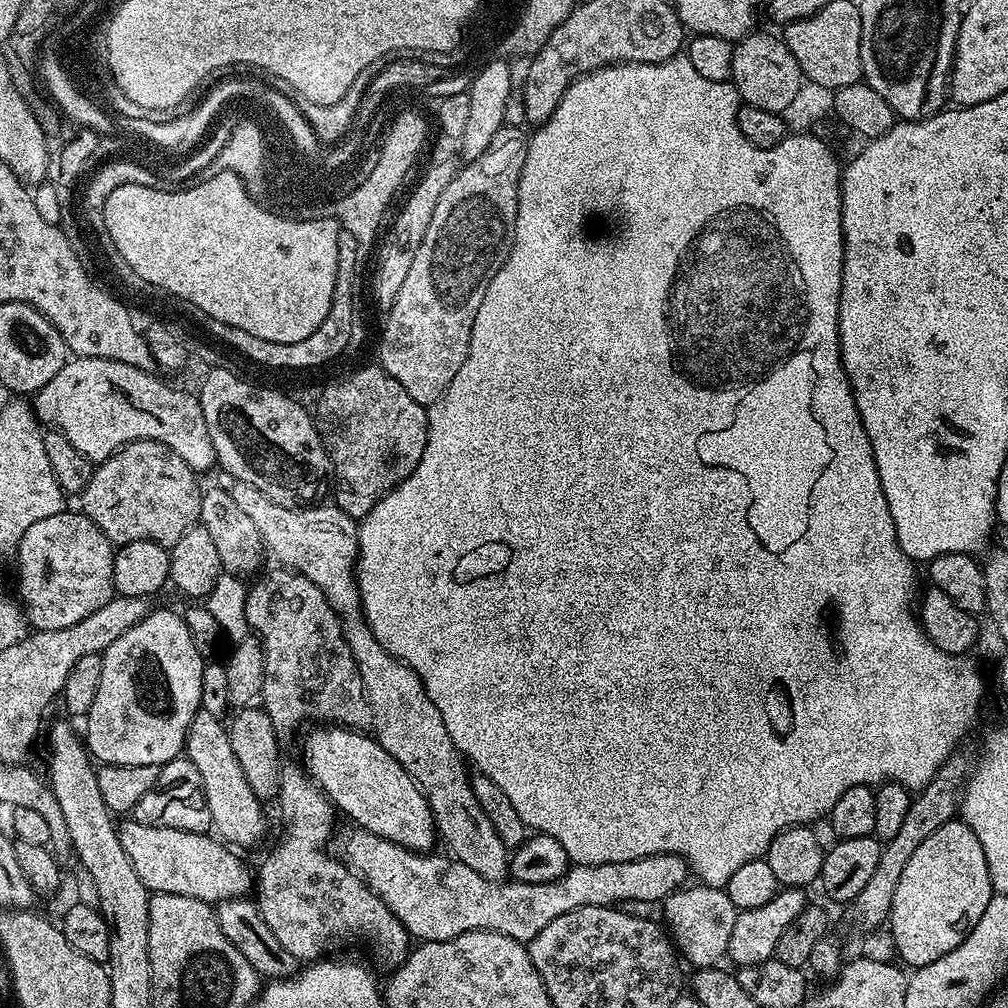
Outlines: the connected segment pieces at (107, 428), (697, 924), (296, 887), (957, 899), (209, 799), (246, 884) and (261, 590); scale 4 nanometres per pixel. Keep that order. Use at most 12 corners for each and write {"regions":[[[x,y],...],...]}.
{"regions":[[[69,358],[36,419],[93,462],[157,440],[216,464],[199,395],[106,358]],[[696,884],[663,901],[679,953],[696,968],[727,955],[737,909]],[[303,767],[280,769],[288,833],[254,899],[297,962],[365,940],[403,964],[404,924],[323,852],[336,805]],[[959,818],[914,850],[886,924],[915,970],[970,934],[993,895]],[[221,717],[190,722],[186,759],[202,774],[212,828],[229,845],[264,832]],[[118,828],[149,893],[249,895],[247,866],[202,832]],[[273,567],[246,598],[277,737],[372,727],[326,594]]]}

